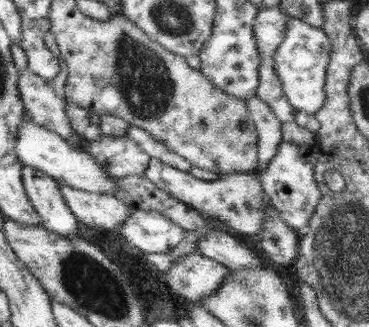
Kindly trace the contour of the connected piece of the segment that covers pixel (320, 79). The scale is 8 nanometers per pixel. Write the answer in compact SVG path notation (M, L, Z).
M293 16L286 21L286 32L274 51L273 61L275 73L283 84L282 90L297 111L315 115L323 105L326 98L326 69L332 49L332 41L321 28Z

